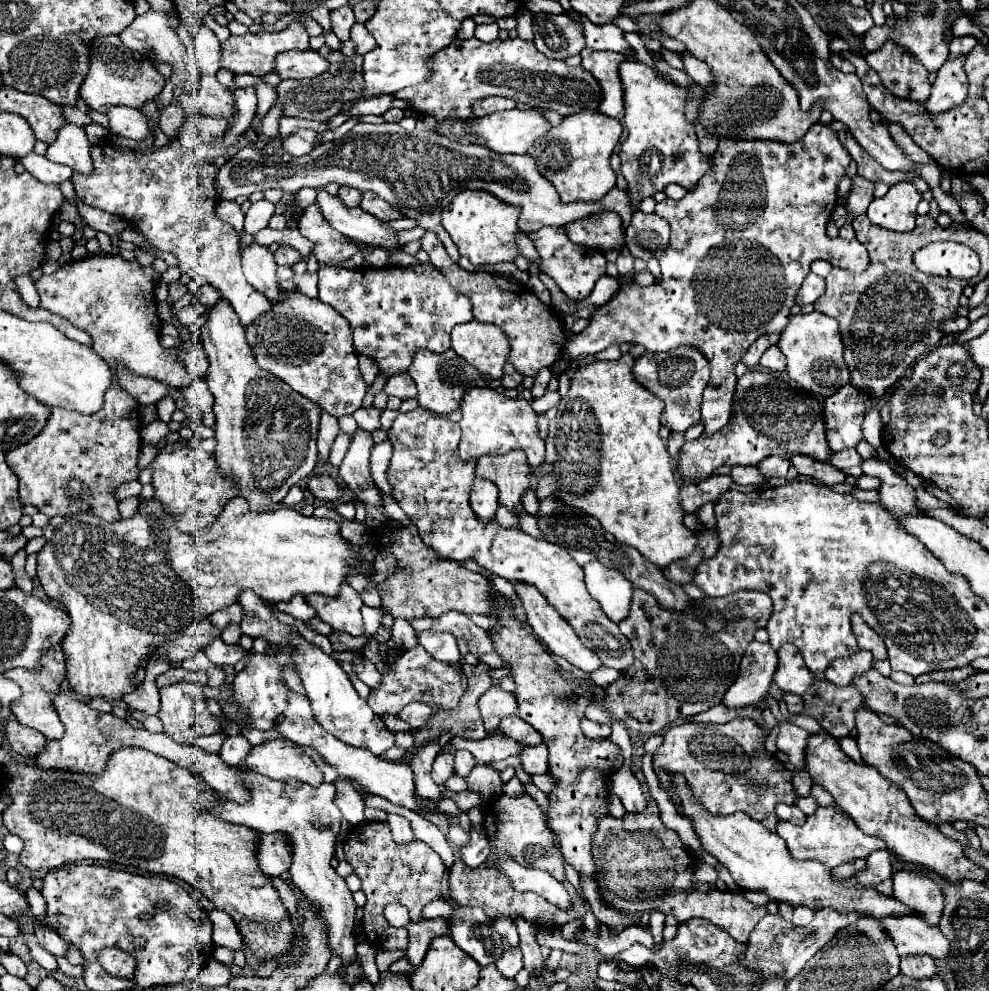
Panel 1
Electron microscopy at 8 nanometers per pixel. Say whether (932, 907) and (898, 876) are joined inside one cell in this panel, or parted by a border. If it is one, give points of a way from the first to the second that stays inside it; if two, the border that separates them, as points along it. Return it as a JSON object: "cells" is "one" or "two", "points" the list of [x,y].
{"cells":"one","points":[[921,895]]}

